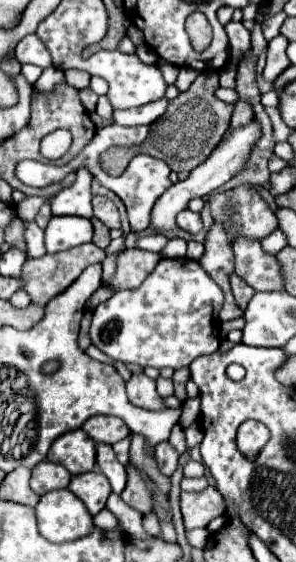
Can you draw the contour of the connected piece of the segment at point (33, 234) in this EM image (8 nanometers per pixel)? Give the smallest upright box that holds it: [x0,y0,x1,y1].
[26,221,46,257]

